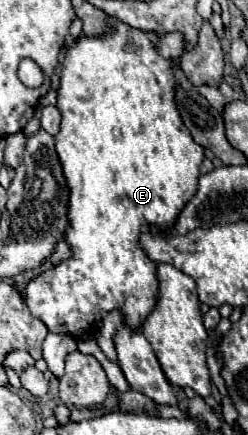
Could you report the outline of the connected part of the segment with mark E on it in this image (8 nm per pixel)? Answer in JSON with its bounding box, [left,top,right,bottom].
[23,18,205,336]

